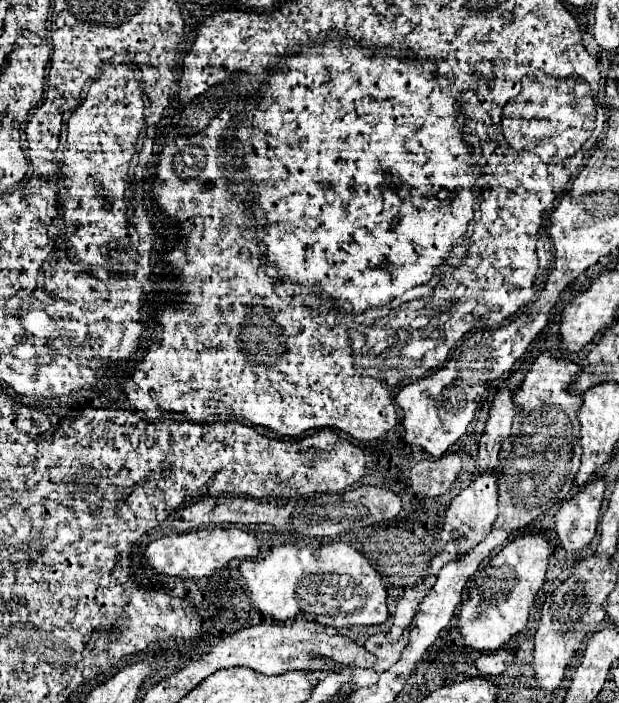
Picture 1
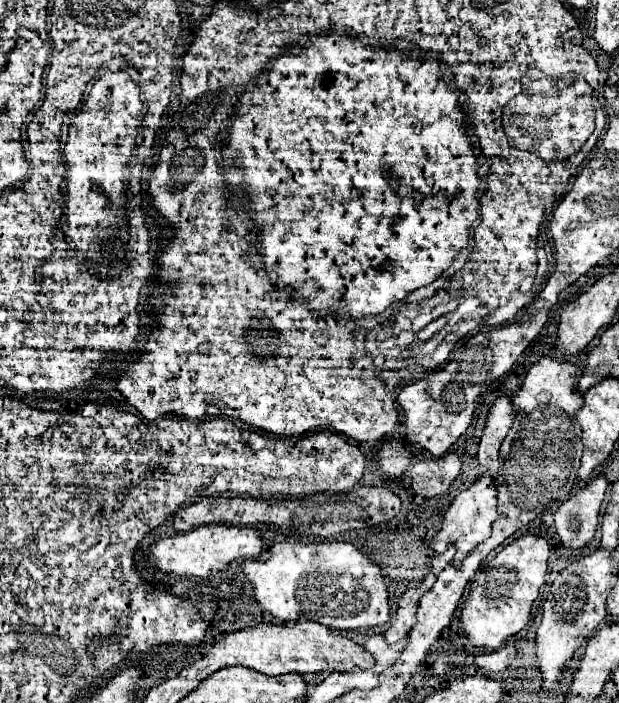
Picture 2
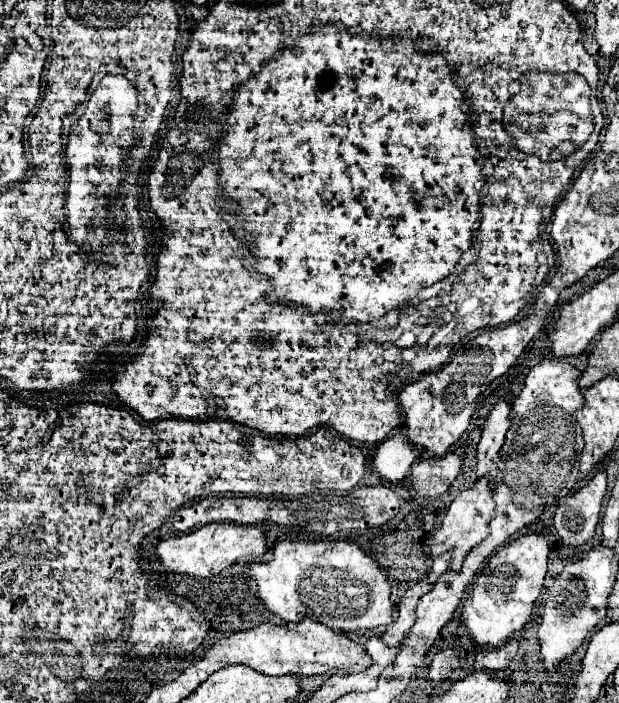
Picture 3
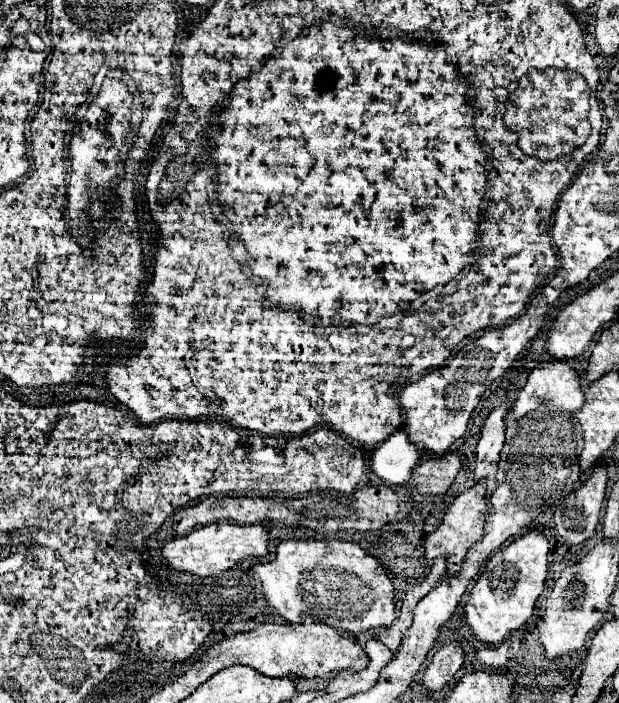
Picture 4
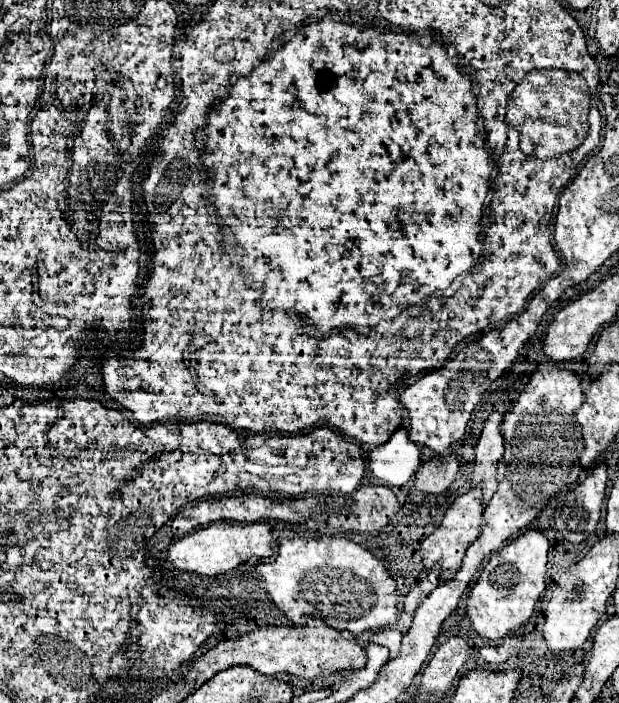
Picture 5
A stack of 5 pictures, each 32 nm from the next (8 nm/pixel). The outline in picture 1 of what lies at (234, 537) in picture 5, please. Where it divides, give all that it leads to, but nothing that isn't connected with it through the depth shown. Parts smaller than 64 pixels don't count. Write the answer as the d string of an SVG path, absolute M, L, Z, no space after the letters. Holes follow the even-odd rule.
M206 528L200 532L192 532L192 536L186 540L156 540L150 542L144 550L146 562L158 570L160 574L166 576L178 576L178 578L204 578L210 576L214 570L222 568L234 558L256 558L258 556L258 544L252 532L242 532L242 530L222 530L216 528Z

